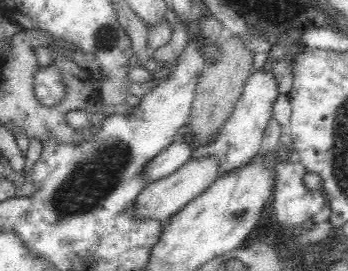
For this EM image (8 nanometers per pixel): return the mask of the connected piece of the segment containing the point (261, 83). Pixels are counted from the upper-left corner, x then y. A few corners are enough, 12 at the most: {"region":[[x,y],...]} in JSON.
{"region":[[251,73],[217,139],[191,149],[219,176],[260,153],[277,85]]}

